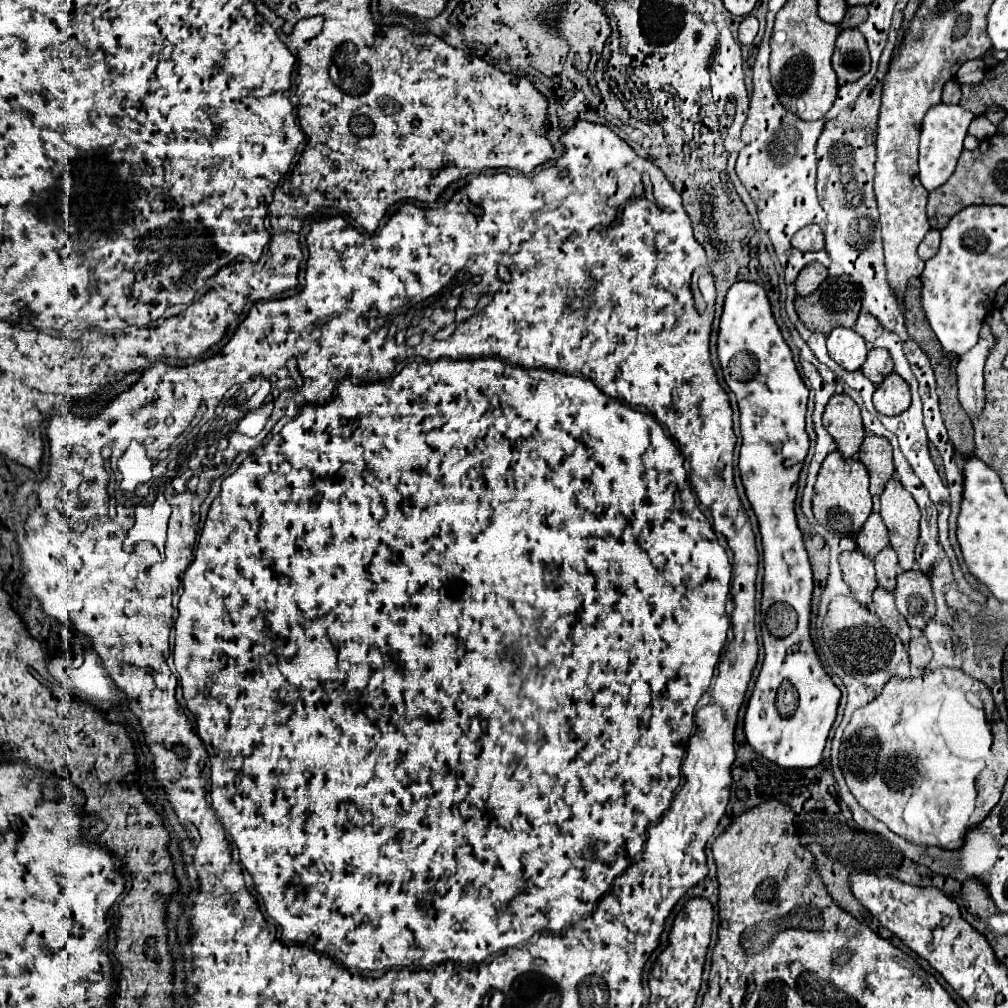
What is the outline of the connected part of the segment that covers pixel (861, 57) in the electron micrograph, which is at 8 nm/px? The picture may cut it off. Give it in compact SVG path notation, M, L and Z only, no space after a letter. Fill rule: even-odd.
M858 28L842 30L836 40L836 52L832 56L832 66L838 74L838 82L854 82L870 70L870 54L866 38Z

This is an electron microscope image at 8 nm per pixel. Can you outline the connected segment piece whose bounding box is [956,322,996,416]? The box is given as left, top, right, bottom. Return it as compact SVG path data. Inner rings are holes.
M984 322L980 330L978 344L968 350L964 356L960 356L960 362L956 366L958 374L958 398L968 416L980 414L984 406L984 378L982 370L986 364L986 358L994 346L994 334L990 332L988 324Z

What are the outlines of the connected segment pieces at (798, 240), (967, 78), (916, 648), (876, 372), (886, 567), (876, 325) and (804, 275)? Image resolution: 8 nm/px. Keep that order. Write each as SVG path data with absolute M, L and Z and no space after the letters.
M810 224L804 226L802 230L798 230L792 238L792 246L800 252L814 252L814 250L822 250L824 248L824 232L818 224Z
M982 58L964 62L964 66L960 66L960 70L956 74L956 80L960 84L978 84L978 82L982 82L982 78L984 78L984 60Z
M924 636L910 640L908 654L910 654L910 662L914 668L926 668L928 662L932 660L932 650L930 650L928 640Z
M872 348L860 370L870 382L874 382L878 386L888 374L892 374L894 360L886 348Z
M892 548L882 550L874 558L874 566L876 566L878 586L888 590L888 592L894 592L894 588L896 588L896 574L898 574L898 556L896 556L896 552Z
M862 312L860 316L858 316L858 320L856 320L856 324L854 324L854 330L866 340L866 342L874 342L880 334L882 334L882 324L872 316L872 314L866 314L866 312Z
M812 262L804 266L796 278L796 292L798 296L808 296L812 294L828 276L828 268L820 262Z

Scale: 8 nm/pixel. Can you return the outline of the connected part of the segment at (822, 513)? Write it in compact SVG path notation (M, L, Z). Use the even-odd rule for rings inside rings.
M838 450L826 456L822 462L816 486L814 486L814 516L826 530L842 536L858 536L864 522L872 514L872 494L868 490L868 470L860 460L842 458Z

